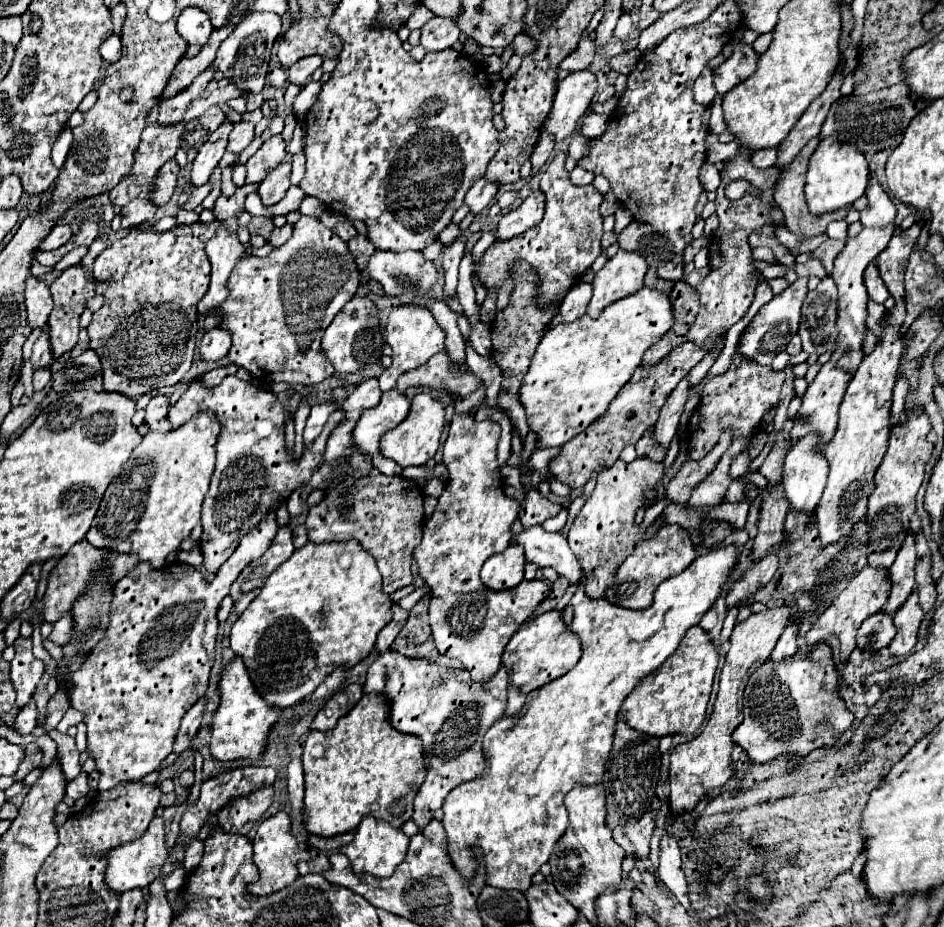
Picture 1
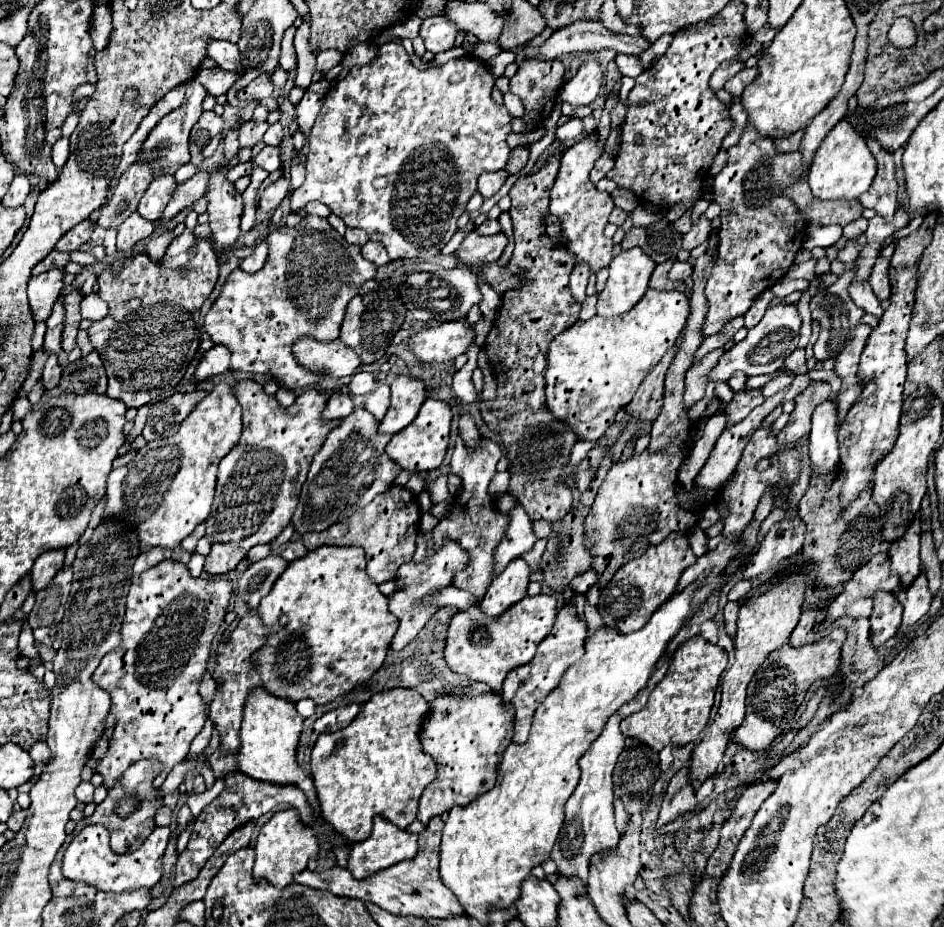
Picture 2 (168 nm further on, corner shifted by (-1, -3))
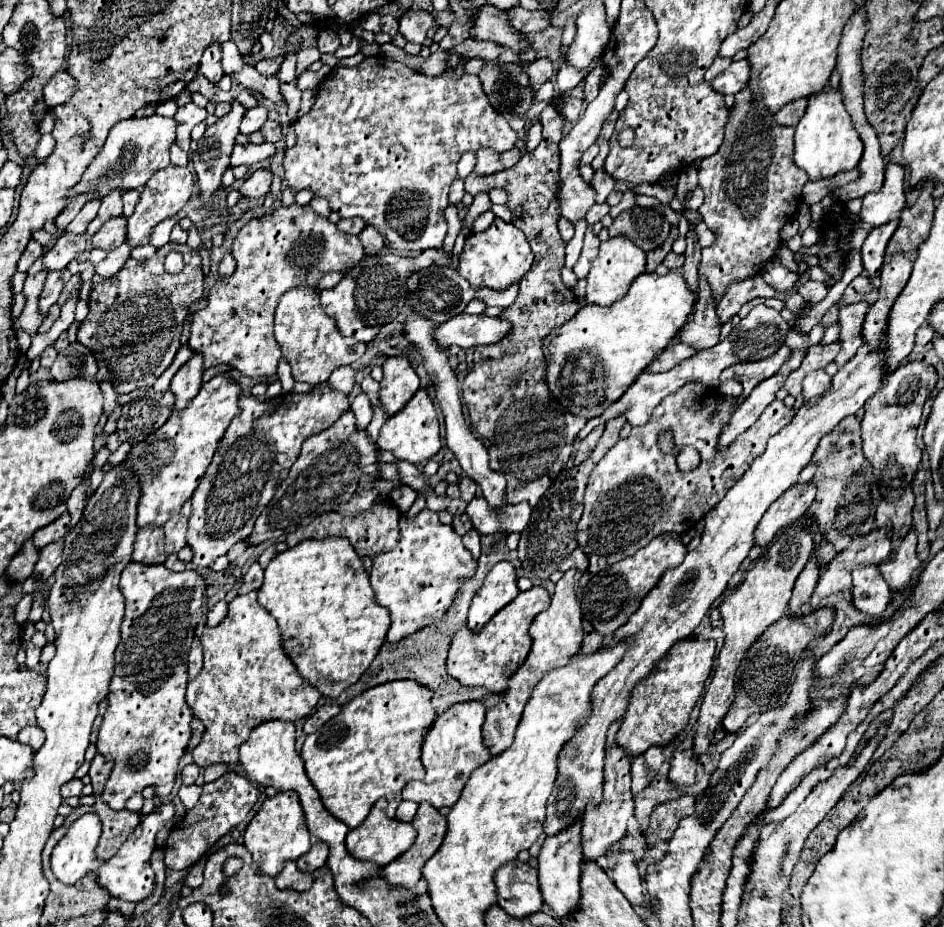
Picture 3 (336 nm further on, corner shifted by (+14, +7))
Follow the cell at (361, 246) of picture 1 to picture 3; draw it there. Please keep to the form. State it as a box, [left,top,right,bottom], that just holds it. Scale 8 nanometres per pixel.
[360,226,384,254]

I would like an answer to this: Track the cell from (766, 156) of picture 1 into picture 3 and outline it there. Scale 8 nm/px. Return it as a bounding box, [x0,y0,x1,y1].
[776,98,808,126]

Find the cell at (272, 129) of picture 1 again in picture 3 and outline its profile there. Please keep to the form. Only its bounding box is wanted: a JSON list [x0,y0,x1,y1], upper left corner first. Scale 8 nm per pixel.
[262,120,282,144]

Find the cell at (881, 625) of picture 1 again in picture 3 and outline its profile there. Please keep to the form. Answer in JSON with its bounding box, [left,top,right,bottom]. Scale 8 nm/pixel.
[852,566,890,618]

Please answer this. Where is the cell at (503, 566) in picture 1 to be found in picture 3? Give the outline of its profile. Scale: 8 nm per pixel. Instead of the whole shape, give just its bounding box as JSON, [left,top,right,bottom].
[468,562,520,632]

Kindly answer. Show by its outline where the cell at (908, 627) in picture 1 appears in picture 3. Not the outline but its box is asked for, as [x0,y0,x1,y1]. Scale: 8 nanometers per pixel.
[880,528,920,592]

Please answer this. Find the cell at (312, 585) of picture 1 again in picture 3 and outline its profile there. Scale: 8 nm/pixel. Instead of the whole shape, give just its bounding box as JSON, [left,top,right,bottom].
[258,538,390,698]

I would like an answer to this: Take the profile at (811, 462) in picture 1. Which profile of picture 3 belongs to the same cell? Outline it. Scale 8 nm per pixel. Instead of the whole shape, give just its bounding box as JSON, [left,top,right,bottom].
[802,370,830,402]

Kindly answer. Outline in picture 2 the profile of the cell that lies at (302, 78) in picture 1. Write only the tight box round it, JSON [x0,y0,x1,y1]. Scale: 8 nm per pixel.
[317,50,343,72]

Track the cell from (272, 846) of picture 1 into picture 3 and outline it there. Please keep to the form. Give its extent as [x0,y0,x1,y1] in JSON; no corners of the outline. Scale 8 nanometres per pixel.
[244,790,310,876]

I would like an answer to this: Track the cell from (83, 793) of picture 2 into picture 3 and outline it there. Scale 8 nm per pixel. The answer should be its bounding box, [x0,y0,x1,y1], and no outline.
[62,778,84,798]

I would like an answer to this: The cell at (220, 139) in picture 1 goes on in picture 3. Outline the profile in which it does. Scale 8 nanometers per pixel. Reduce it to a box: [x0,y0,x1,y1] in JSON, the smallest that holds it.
[126,163,194,248]

